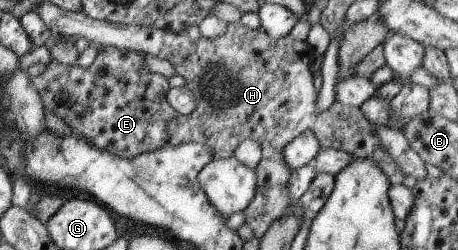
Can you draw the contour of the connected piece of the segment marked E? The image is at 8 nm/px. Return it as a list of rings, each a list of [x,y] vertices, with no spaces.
[[[102,46],[87,68],[53,60],[46,65],[44,75],[30,77],[30,80],[39,92],[45,110],[63,110],[63,116],[67,112],[65,124],[72,134],[83,136],[95,148],[119,158],[133,158],[167,143],[167,122],[178,115],[165,100],[166,76],[149,72],[143,59],[144,56],[135,52]]]

